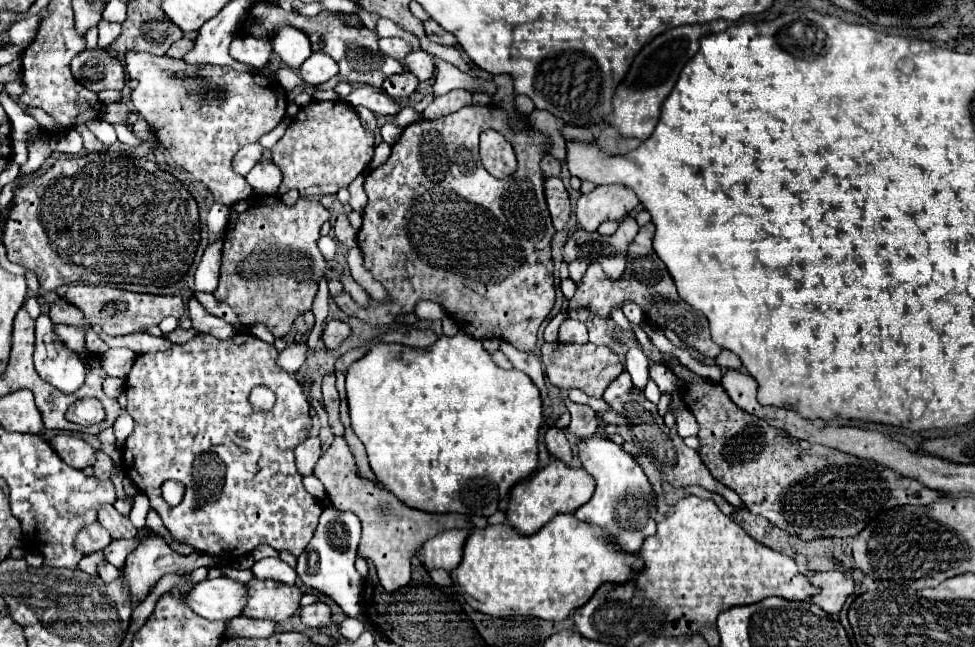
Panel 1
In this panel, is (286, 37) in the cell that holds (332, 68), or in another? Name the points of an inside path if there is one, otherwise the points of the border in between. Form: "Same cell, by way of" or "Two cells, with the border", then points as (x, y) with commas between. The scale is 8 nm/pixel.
Two cells, with the border (298, 71), (301, 64), (313, 52)

